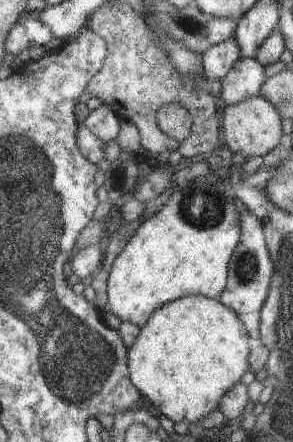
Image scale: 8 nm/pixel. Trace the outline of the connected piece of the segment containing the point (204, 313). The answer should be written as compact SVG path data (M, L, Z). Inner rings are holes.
M199 294L180 297L161 309L156 309L153 317L140 328L140 334L129 348L132 383L145 395L148 402L152 402L174 424L182 422L183 419L196 424L202 417L215 411L219 407L220 399L250 370L248 356L251 350L248 339L250 335L240 316L219 300Z

